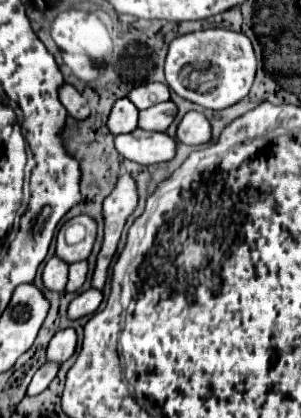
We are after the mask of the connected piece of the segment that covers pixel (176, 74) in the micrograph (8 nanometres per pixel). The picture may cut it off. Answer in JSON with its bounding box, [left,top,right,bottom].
[166,29,258,111]

